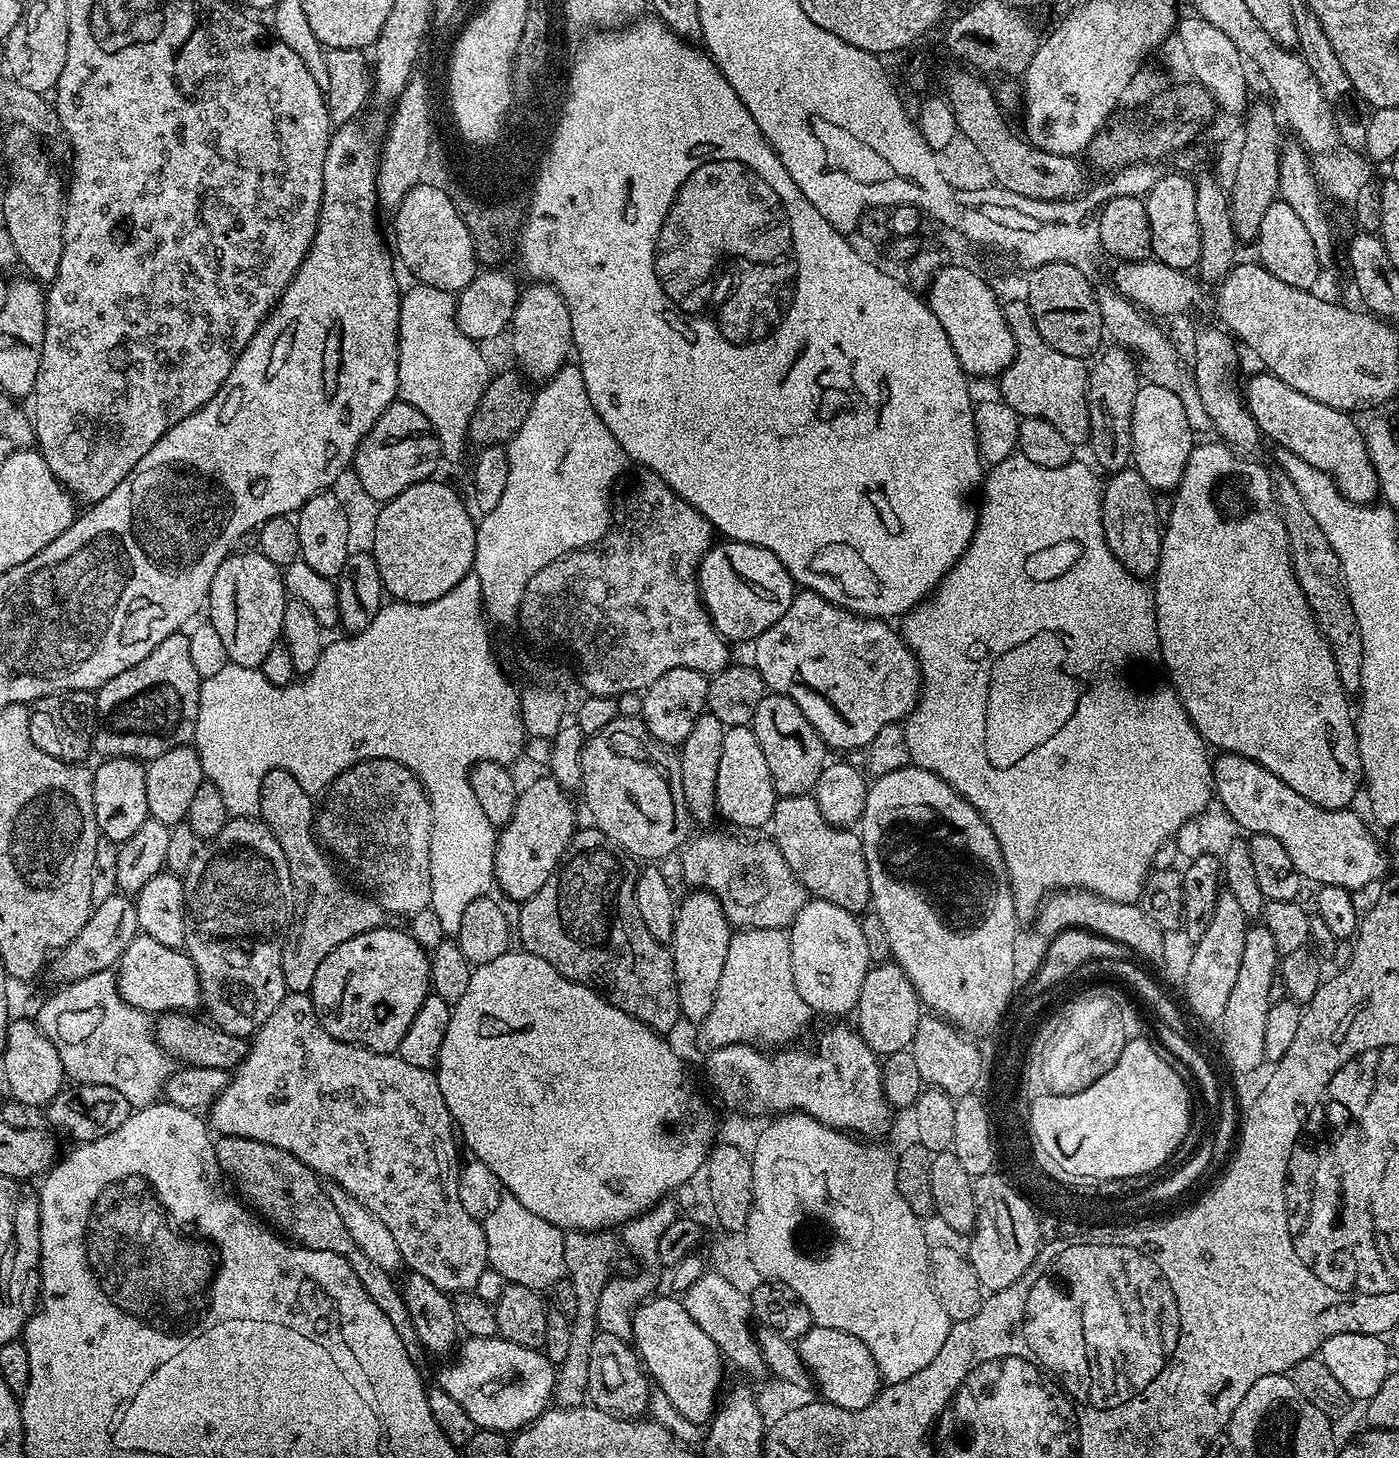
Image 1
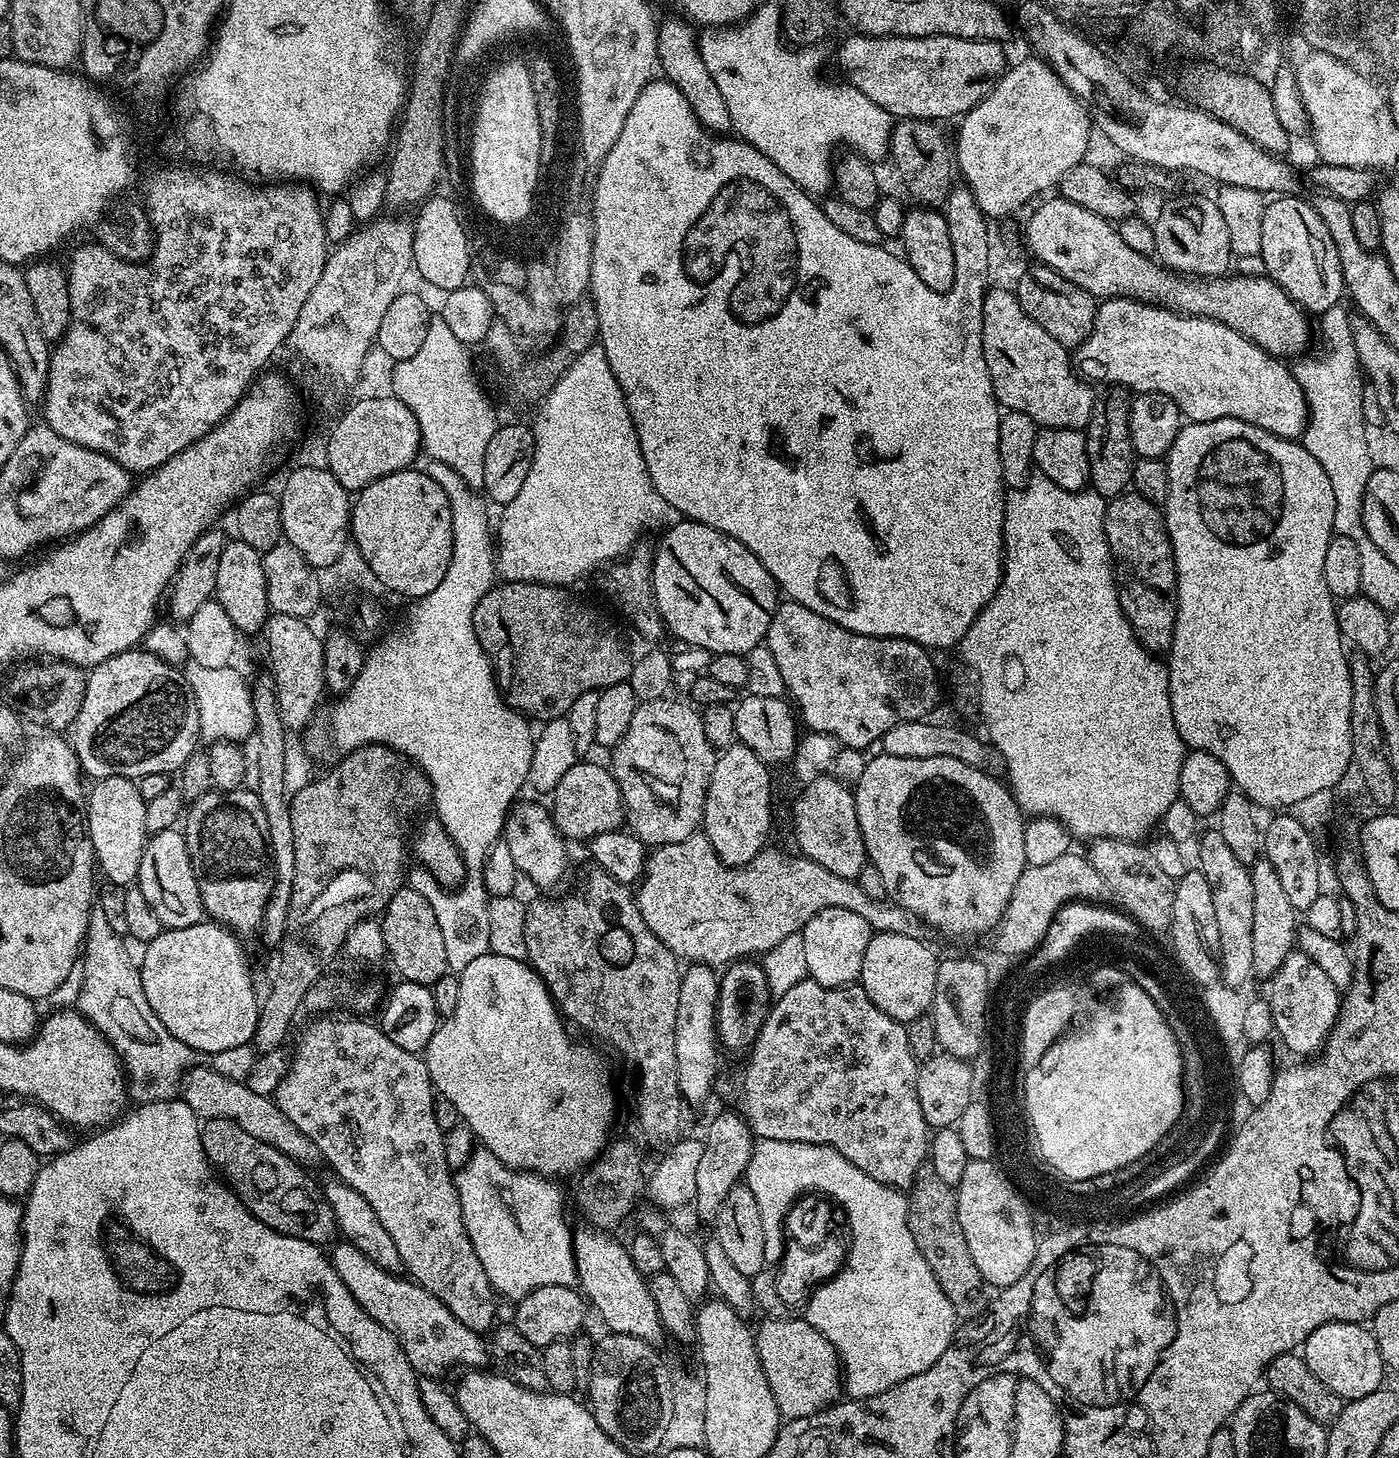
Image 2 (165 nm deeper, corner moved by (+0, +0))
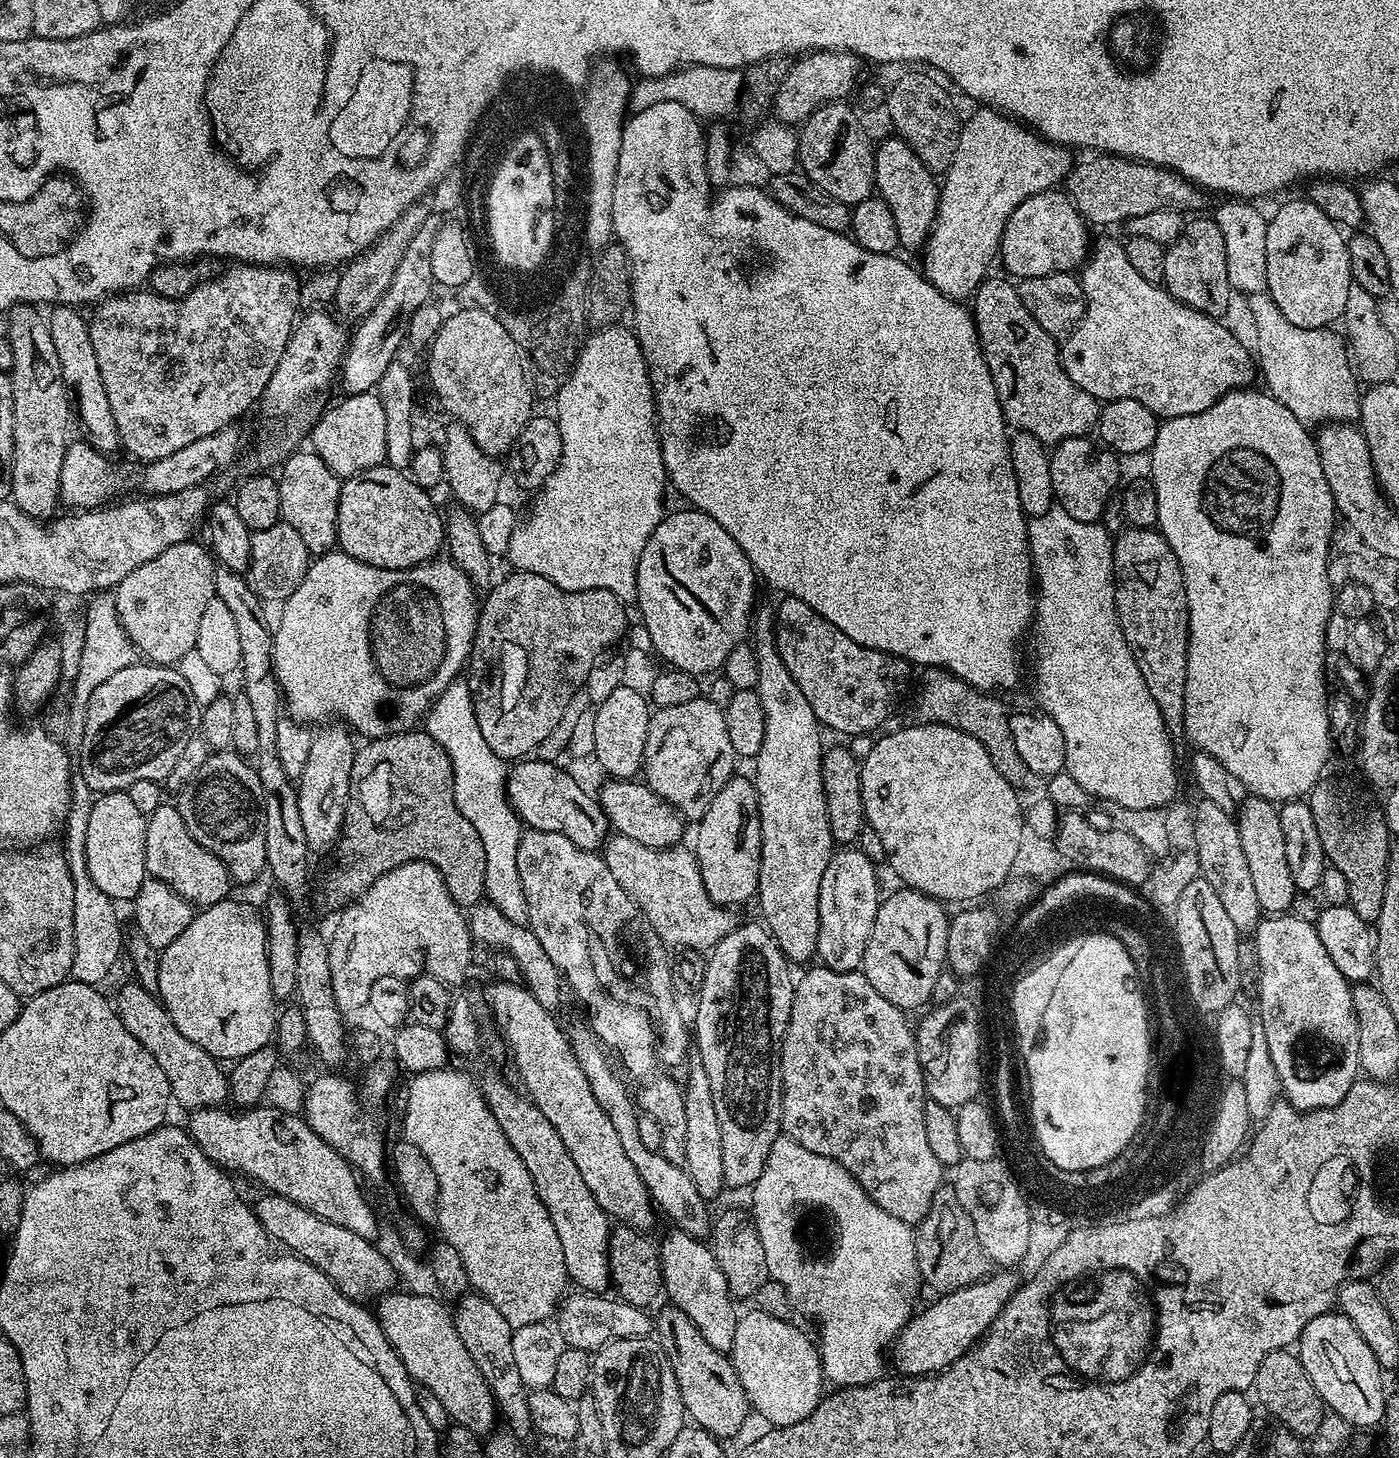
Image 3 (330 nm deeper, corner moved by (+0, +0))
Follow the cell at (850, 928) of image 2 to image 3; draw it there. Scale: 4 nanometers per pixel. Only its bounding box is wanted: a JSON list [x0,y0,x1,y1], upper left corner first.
[816,846,882,972]

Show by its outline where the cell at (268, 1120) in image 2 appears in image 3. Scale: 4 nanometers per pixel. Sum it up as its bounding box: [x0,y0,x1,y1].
[114,982,230,1110]

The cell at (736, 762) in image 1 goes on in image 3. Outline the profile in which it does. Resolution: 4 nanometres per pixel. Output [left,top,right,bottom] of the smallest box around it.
[696,774,762,906]

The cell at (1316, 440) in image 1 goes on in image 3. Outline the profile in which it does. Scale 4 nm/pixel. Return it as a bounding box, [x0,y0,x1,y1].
[1060,239,1254,418]

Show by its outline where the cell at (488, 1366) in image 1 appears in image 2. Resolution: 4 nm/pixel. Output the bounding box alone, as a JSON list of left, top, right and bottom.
[330,1243,486,1377]

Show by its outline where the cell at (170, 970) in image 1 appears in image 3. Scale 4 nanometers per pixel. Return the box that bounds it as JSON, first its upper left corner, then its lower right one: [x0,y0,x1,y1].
[158,898,278,1061]

